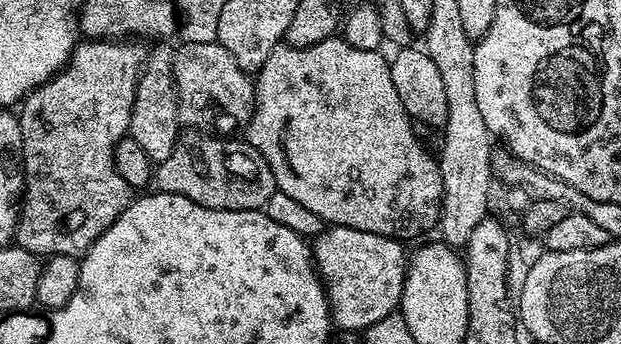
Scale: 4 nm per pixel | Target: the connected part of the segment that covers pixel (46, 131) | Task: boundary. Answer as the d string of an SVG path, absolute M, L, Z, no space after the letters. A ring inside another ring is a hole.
M101 39L79 42L66 66L21 104L26 186L18 212L17 246L39 257L78 257L128 209L132 188L116 169L114 147L130 129L134 86L148 54L141 45Z

